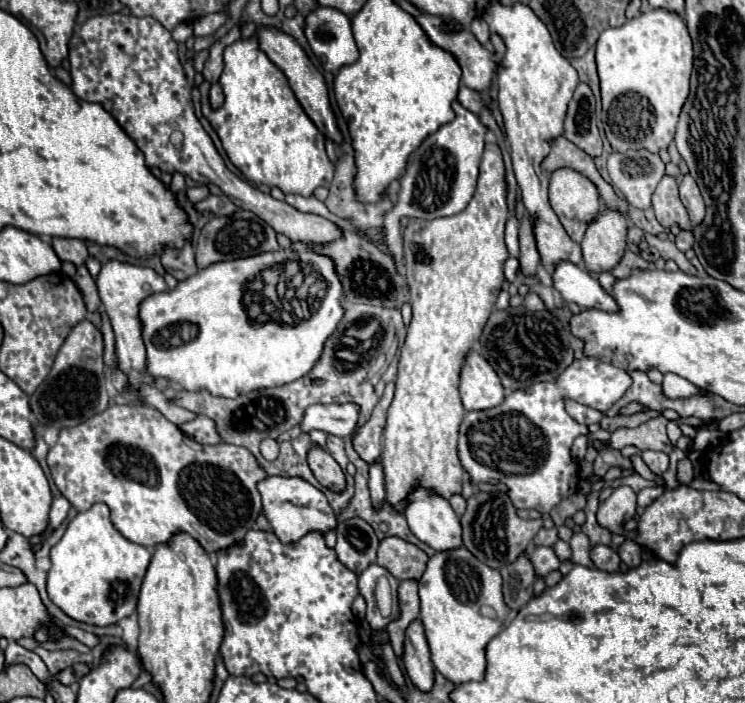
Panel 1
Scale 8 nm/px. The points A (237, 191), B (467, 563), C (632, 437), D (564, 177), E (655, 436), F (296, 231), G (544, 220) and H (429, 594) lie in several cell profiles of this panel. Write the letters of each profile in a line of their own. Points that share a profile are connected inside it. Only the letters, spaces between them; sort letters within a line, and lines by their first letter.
A F
B H
C E
D
G

